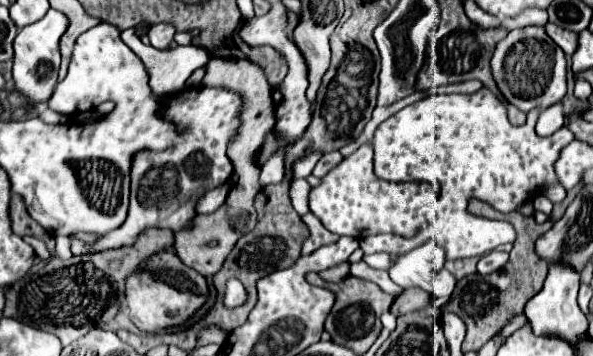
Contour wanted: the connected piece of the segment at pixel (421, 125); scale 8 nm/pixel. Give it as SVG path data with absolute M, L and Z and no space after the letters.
M480 88L474 94L430 94L394 116L382 122L374 134L374 172L378 178L408 182L408 180L434 180L442 188L444 210L438 212L434 220L434 240L444 246L448 260L482 256L494 248L516 239L514 227L506 221L474 216L468 212L468 200L476 198L490 204L498 212L512 212L516 206L526 202L534 190L558 182L554 174L554 162L560 156L560 150L574 140L574 134L568 128L560 128L548 138L540 138L534 132L538 120L538 110L528 114L524 126L512 126L506 116L504 104L486 88Z

